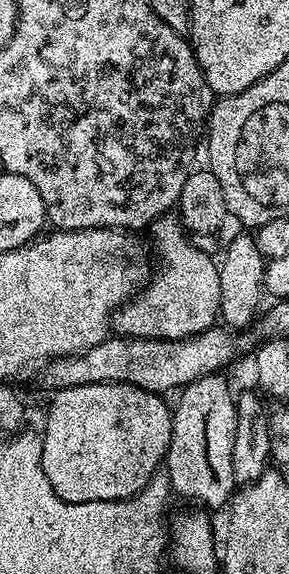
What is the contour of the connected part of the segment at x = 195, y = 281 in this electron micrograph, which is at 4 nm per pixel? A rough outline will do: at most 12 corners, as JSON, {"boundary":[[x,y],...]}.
{"boundary":[[174,214],[150,224],[158,268],[115,312],[133,339],[187,339],[220,318],[220,264]]}

